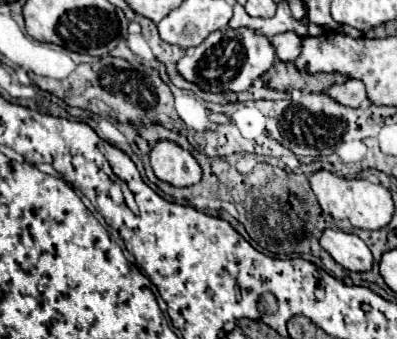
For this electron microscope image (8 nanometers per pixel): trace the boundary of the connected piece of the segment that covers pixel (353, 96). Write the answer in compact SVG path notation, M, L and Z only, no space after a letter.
M349 79L347 83L343 85L331 85L327 89L327 93L339 101L341 105L347 105L347 107L359 107L367 101L367 93L365 93L365 85L357 79Z

